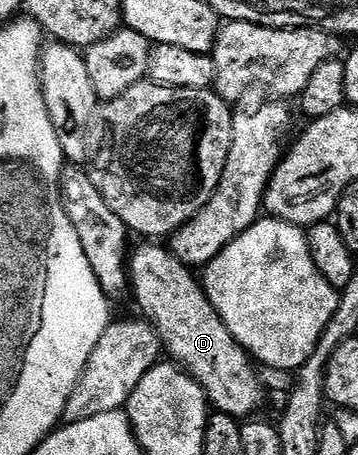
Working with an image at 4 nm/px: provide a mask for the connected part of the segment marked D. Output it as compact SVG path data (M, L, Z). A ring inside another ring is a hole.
M148 241L145 244L145 247L140 247L137 251L135 248L130 255L130 291L133 296L136 294L137 305L145 311L141 312L147 316L152 326L159 332L163 350L167 354L169 351L173 355L169 356L189 375L198 380L204 392L208 394L209 404L216 411L237 417L255 416L259 412L256 410L259 409L260 402L266 396L266 390L260 383L257 368L248 352L232 336L230 329L226 329L222 317L208 300L208 294L204 292L201 280L197 276L196 279L192 276L195 275L193 268L178 261L178 257L172 254L167 246L156 241Z

